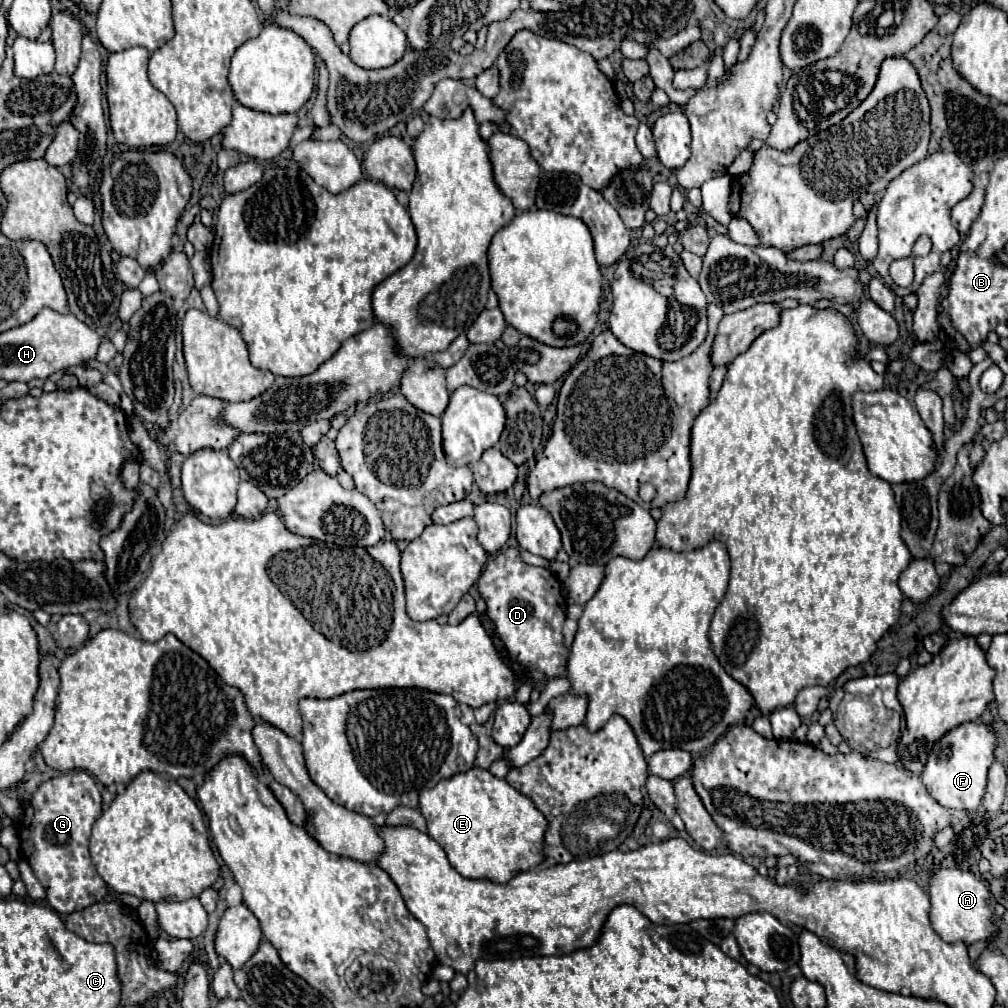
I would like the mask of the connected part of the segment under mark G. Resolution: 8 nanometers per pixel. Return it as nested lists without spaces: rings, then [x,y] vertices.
[[[85,771],[63,773],[41,783],[25,807],[23,827],[19,833],[21,849],[35,877],[45,887],[49,905],[61,915],[83,911],[89,905],[103,901],[109,893],[89,857],[91,827],[99,815],[101,793],[93,777]]]

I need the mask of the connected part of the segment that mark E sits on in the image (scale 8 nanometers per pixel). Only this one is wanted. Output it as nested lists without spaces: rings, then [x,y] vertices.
[[[471,767],[469,771],[457,773],[451,779],[443,779],[435,787],[425,789],[419,795],[419,811],[427,821],[429,837],[445,849],[449,863],[463,877],[507,883],[513,879],[513,875],[521,871],[529,871],[543,861],[543,833],[547,829],[547,821],[543,813],[535,809],[531,799],[527,799],[511,785],[507,785],[507,781],[497,779],[485,769]]]

